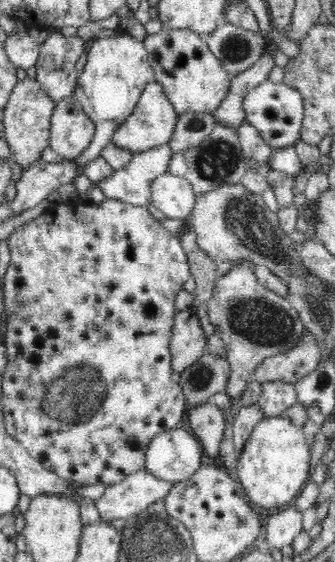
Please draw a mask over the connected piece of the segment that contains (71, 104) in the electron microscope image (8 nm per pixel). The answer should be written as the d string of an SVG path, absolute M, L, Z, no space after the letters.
M74 95L57 102L51 116L49 146L65 159L78 158L96 133L92 119L85 115Z

